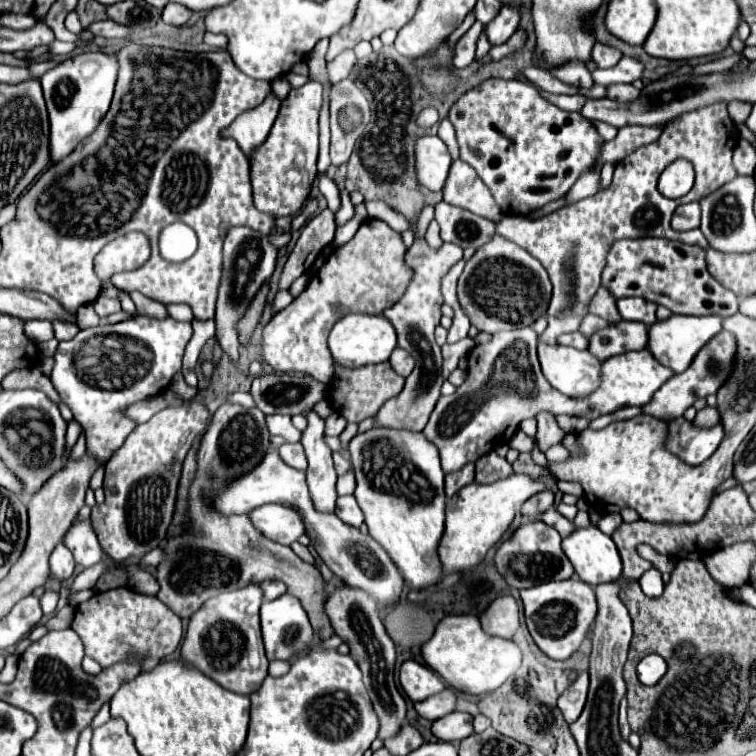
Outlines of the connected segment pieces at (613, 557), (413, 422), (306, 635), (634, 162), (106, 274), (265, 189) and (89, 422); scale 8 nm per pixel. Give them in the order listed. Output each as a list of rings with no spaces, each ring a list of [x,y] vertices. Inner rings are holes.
[[[594,525],[576,529],[562,541],[562,549],[578,577],[590,585],[616,581],[622,573],[622,561],[612,537]]]
[[[414,241],[414,245],[406,251],[406,265],[412,269],[412,279],[406,287],[402,299],[384,311],[384,315],[392,321],[398,333],[398,347],[410,351],[416,359],[414,371],[408,375],[402,393],[388,399],[374,417],[376,427],[390,427],[390,429],[406,429],[406,431],[422,431],[428,423],[430,413],[434,411],[436,401],[440,399],[440,387],[444,383],[442,377],[442,353],[434,341],[434,329],[440,323],[440,279],[442,275],[462,259],[462,247],[454,243],[446,243],[438,251],[430,249],[424,241]]]
[[[288,593],[274,601],[262,603],[260,621],[262,621],[262,639],[264,639],[266,655],[270,661],[272,659],[284,659],[284,661],[292,659],[292,655],[298,655],[300,651],[304,651],[314,637],[306,611],[302,609],[300,601]]]
[[[718,101],[702,109],[682,113],[680,117],[672,119],[664,127],[658,141],[634,149],[630,155],[626,155],[622,161],[616,163],[612,185],[606,191],[586,197],[574,205],[562,207],[542,219],[528,219],[520,215],[502,217],[488,187],[484,187],[476,171],[472,171],[472,167],[462,159],[456,159],[452,163],[448,183],[444,185],[442,191],[444,201],[464,207],[490,221],[500,219],[496,223],[496,233],[524,247],[548,271],[550,281],[554,285],[554,295],[546,311],[548,329],[540,335],[542,343],[556,345],[558,335],[578,331],[580,319],[584,319],[584,315],[588,313],[588,303],[600,287],[600,273],[606,263],[606,253],[616,239],[666,237],[666,239],[684,241],[688,245],[706,247],[704,235],[684,237],[682,233],[672,231],[670,217],[678,205],[698,201],[704,195],[708,195],[708,191],[716,191],[716,187],[722,187],[724,183],[728,183],[728,179],[736,177],[736,171],[732,167],[732,151],[740,135],[726,107],[728,107],[726,101]],[[676,159],[688,159],[694,165],[696,183],[688,195],[680,199],[666,199],[664,195],[658,193],[656,181],[660,173]]]
[[[126,233],[108,243],[94,259],[94,271],[102,281],[102,295],[120,299],[120,291],[114,287],[110,277],[120,271],[132,271],[142,267],[150,259],[150,241],[144,233]]]
[[[308,81],[306,85],[292,89],[282,101],[280,113],[272,127],[272,135],[264,141],[264,147],[250,161],[250,177],[254,191],[254,207],[272,217],[296,215],[310,195],[312,183],[318,175],[318,113],[322,107],[322,85]]]
[[[136,315],[126,321],[120,321],[116,325],[98,325],[90,329],[78,331],[78,335],[70,341],[62,341],[54,355],[54,369],[52,369],[52,385],[60,393],[62,401],[70,407],[74,413],[74,419],[84,427],[86,431],[86,449],[92,453],[98,461],[106,461],[112,457],[112,453],[124,443],[124,439],[132,433],[136,427],[134,421],[120,415],[122,409],[128,405],[142,401],[146,397],[158,395],[164,391],[172,379],[174,373],[182,367],[184,349],[192,337],[192,325],[176,321],[172,317],[166,319],[154,319],[146,315]]]

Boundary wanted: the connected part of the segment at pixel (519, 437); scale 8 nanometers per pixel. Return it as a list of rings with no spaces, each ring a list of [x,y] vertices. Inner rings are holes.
[[[520,429],[514,433],[514,437],[508,441],[508,445],[512,447],[512,449],[516,449],[516,451],[526,451],[526,453],[530,453],[532,451],[532,447],[534,447],[534,439],[532,437],[526,437],[526,433],[522,433]]]

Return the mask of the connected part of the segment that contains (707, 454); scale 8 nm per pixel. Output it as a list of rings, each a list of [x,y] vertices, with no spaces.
[[[684,417],[674,419],[668,431],[668,449],[688,465],[700,465],[712,457],[712,453],[720,447],[724,439],[722,425],[710,429],[692,427]]]

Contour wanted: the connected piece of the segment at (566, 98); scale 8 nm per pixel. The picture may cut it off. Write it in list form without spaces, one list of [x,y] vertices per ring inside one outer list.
[[[536,87],[536,91],[550,103],[554,103],[558,109],[562,111],[580,111],[580,103],[584,103],[584,97],[576,97],[576,95],[554,95],[548,91],[542,91],[540,87]]]

